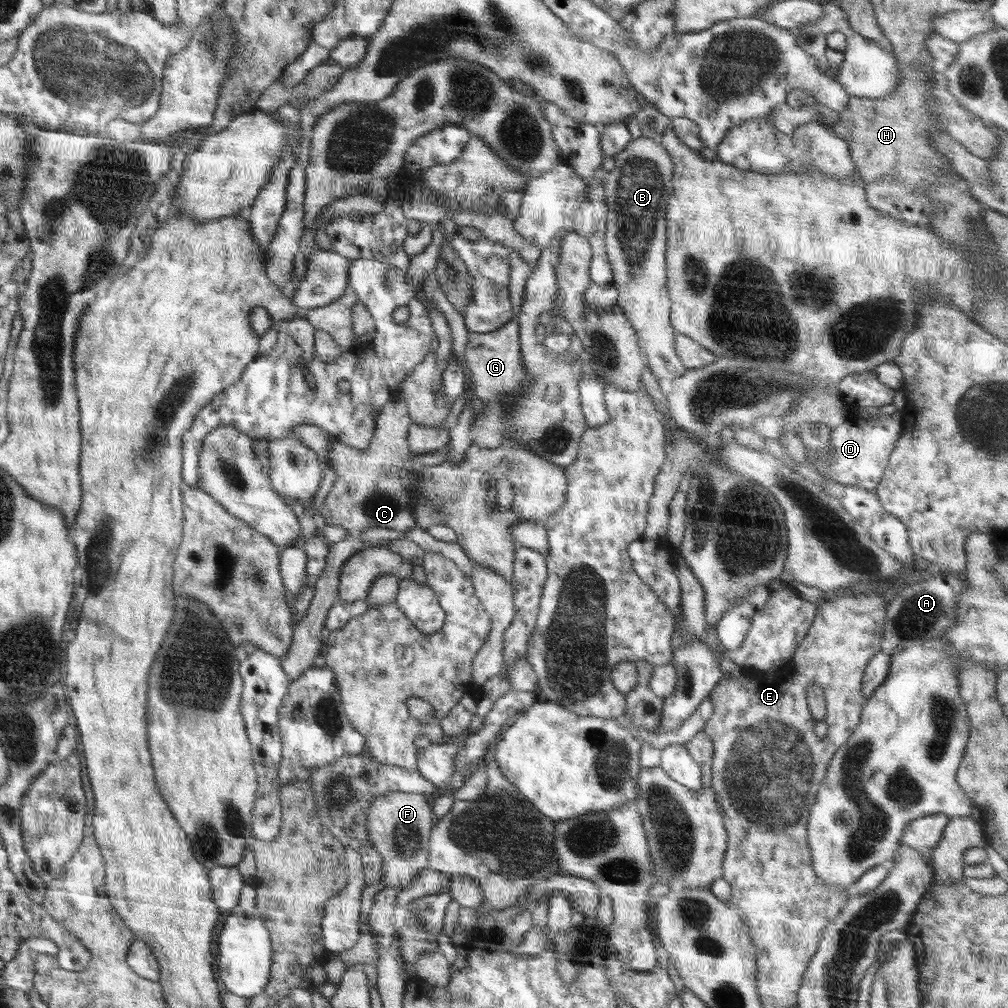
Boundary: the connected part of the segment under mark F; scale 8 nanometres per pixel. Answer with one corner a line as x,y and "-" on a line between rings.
390,792
374,799
367,810
367,833
372,846
383,858
381,881
362,890
360,927
370,920
375,894
386,887
406,888
427,868
429,838
435,824
431,800
422,793

